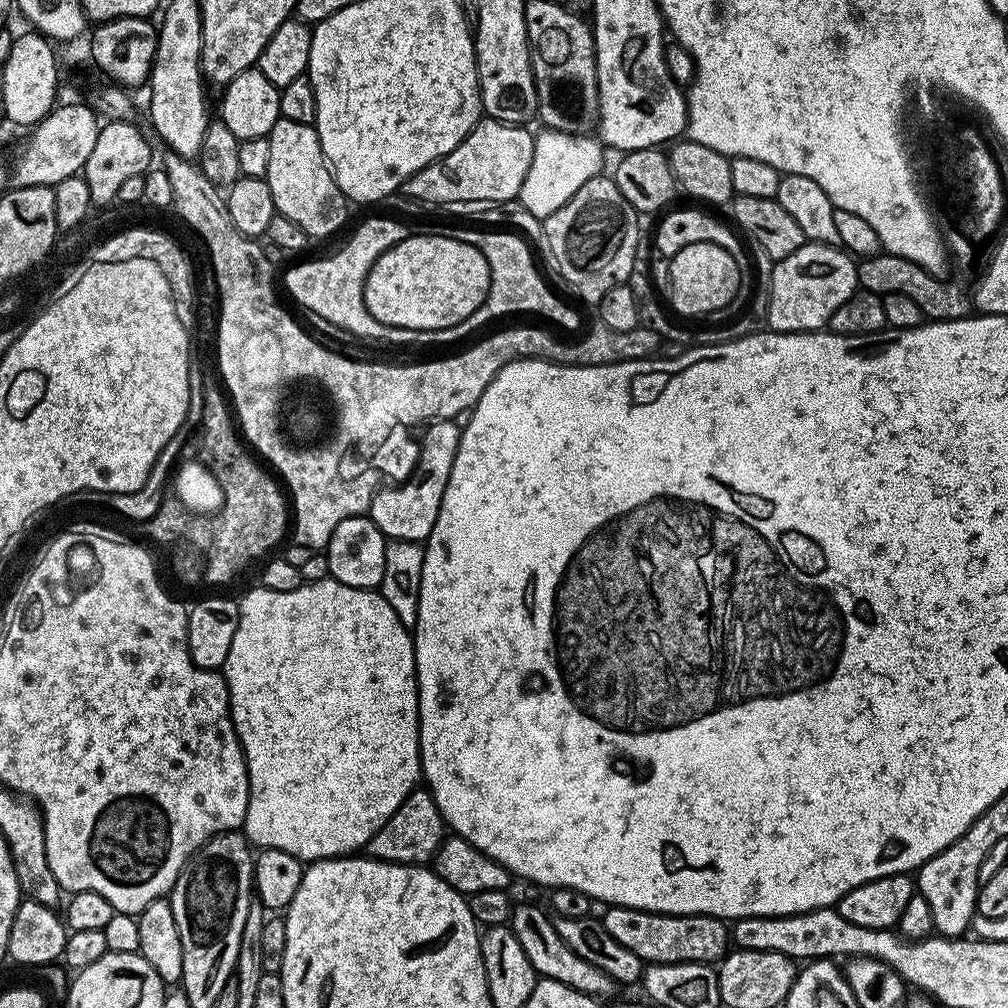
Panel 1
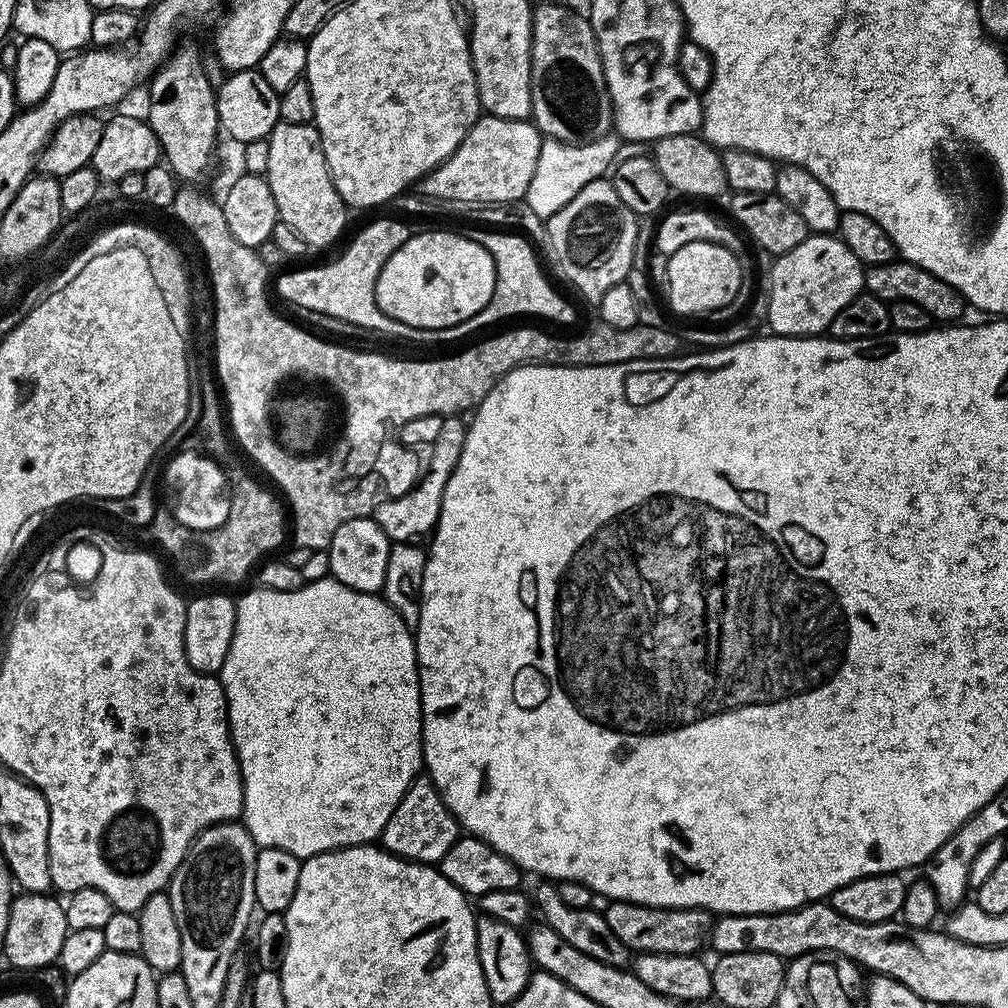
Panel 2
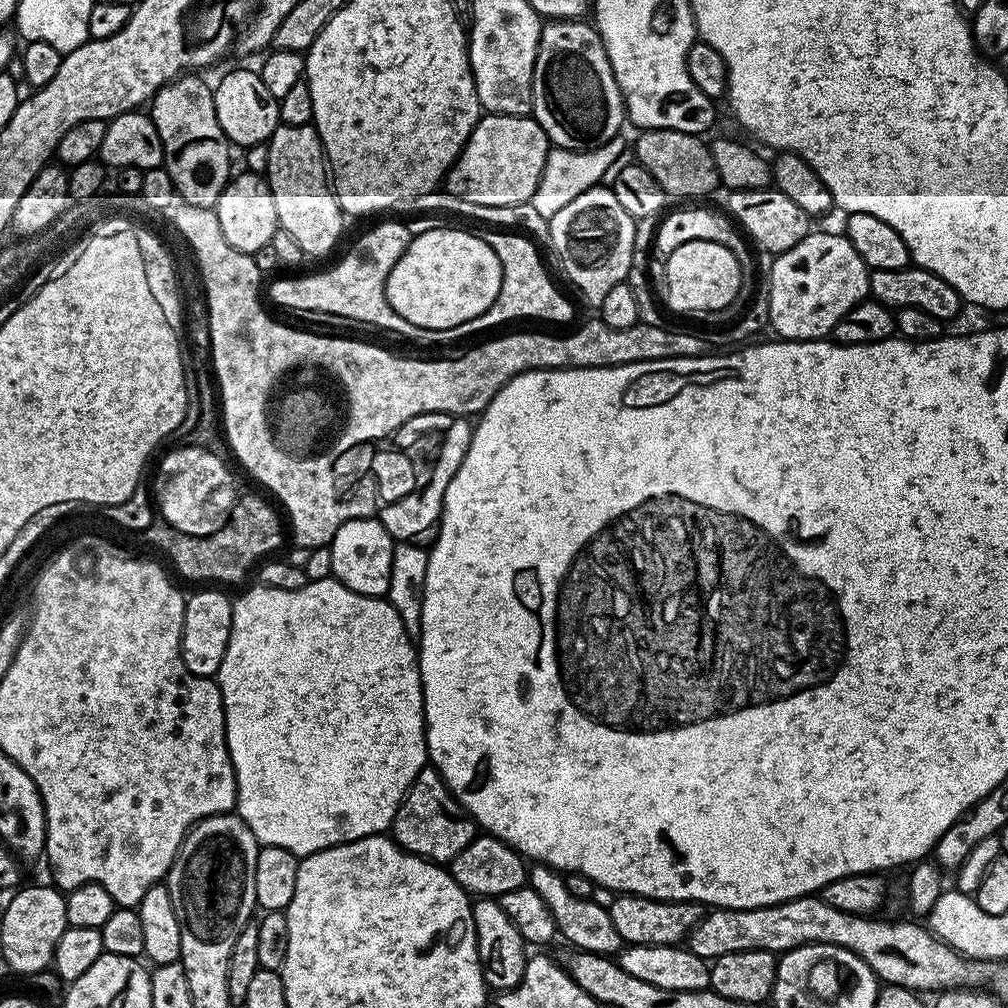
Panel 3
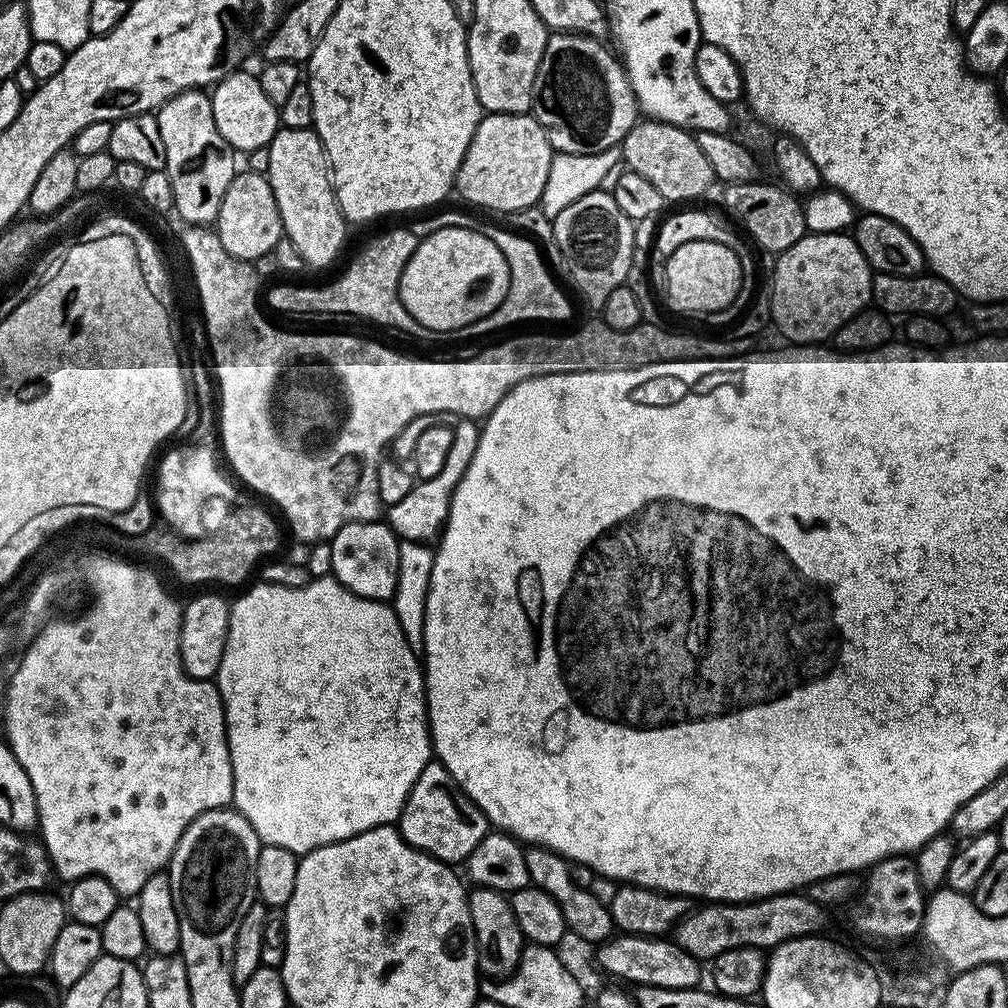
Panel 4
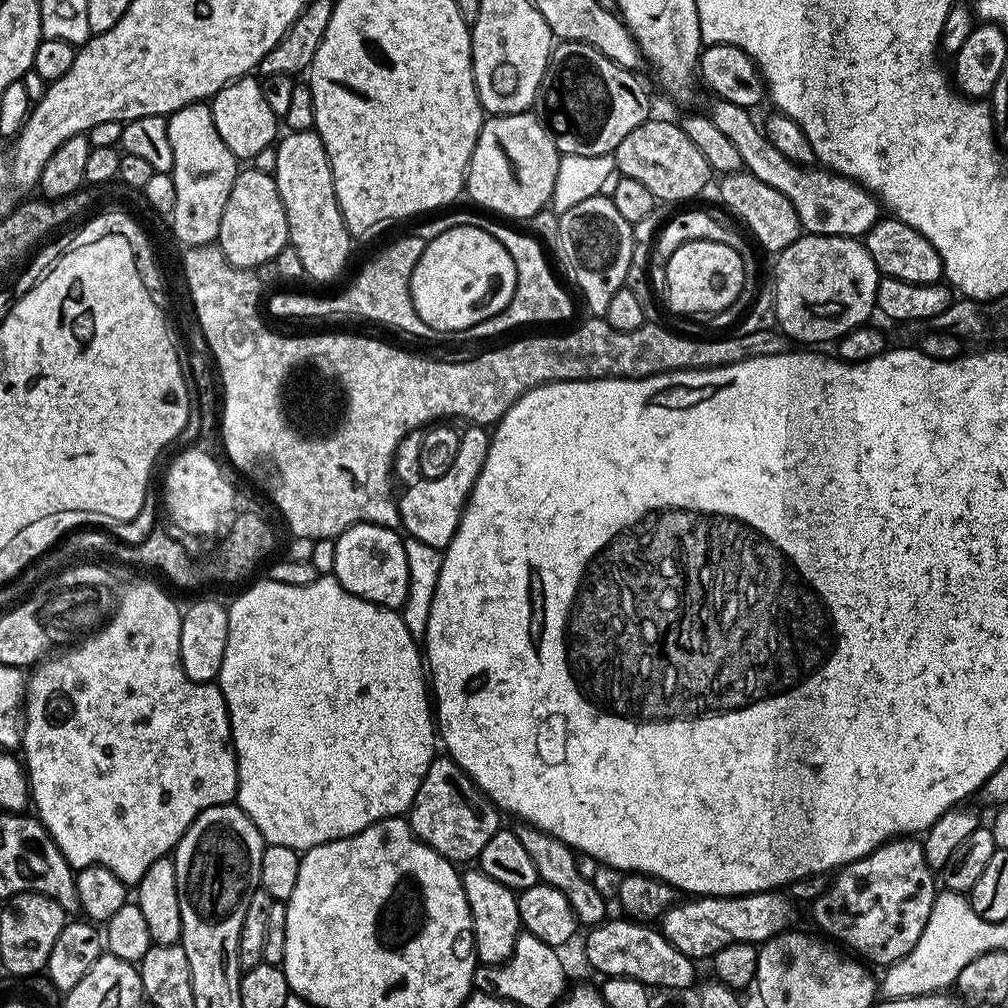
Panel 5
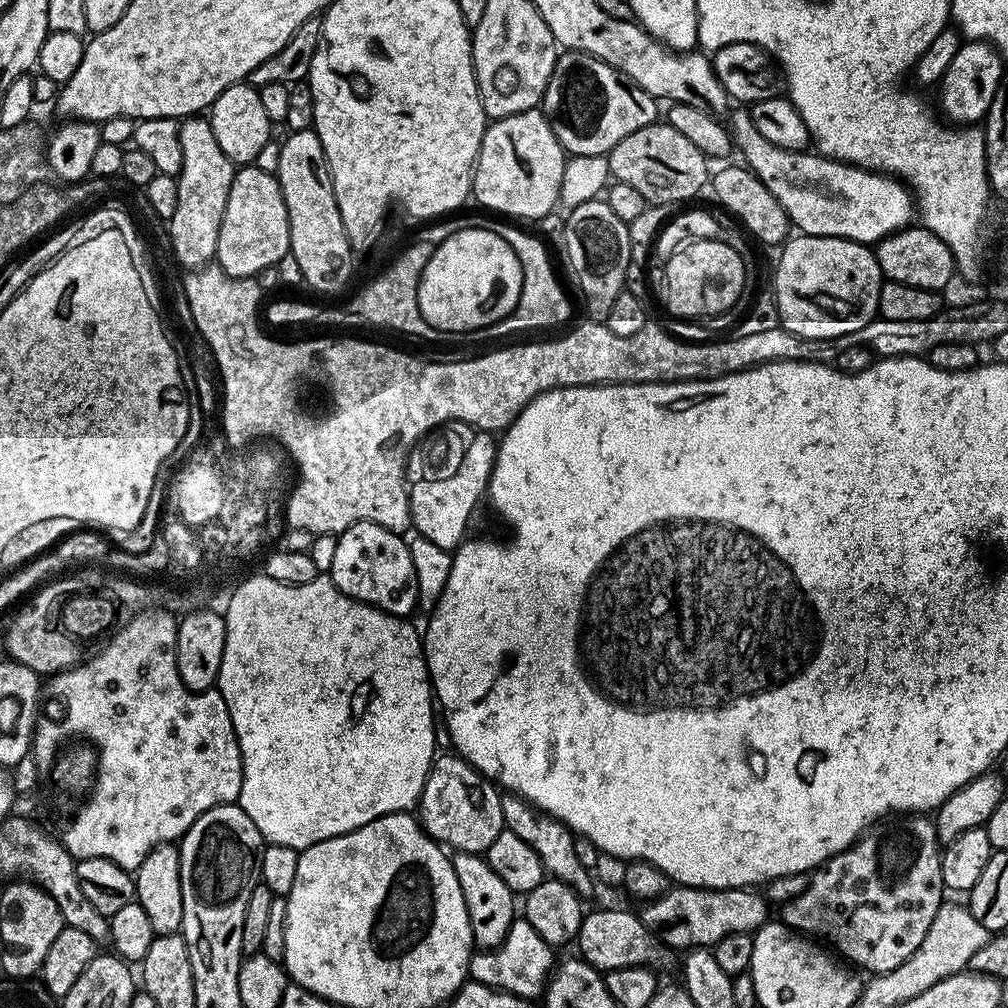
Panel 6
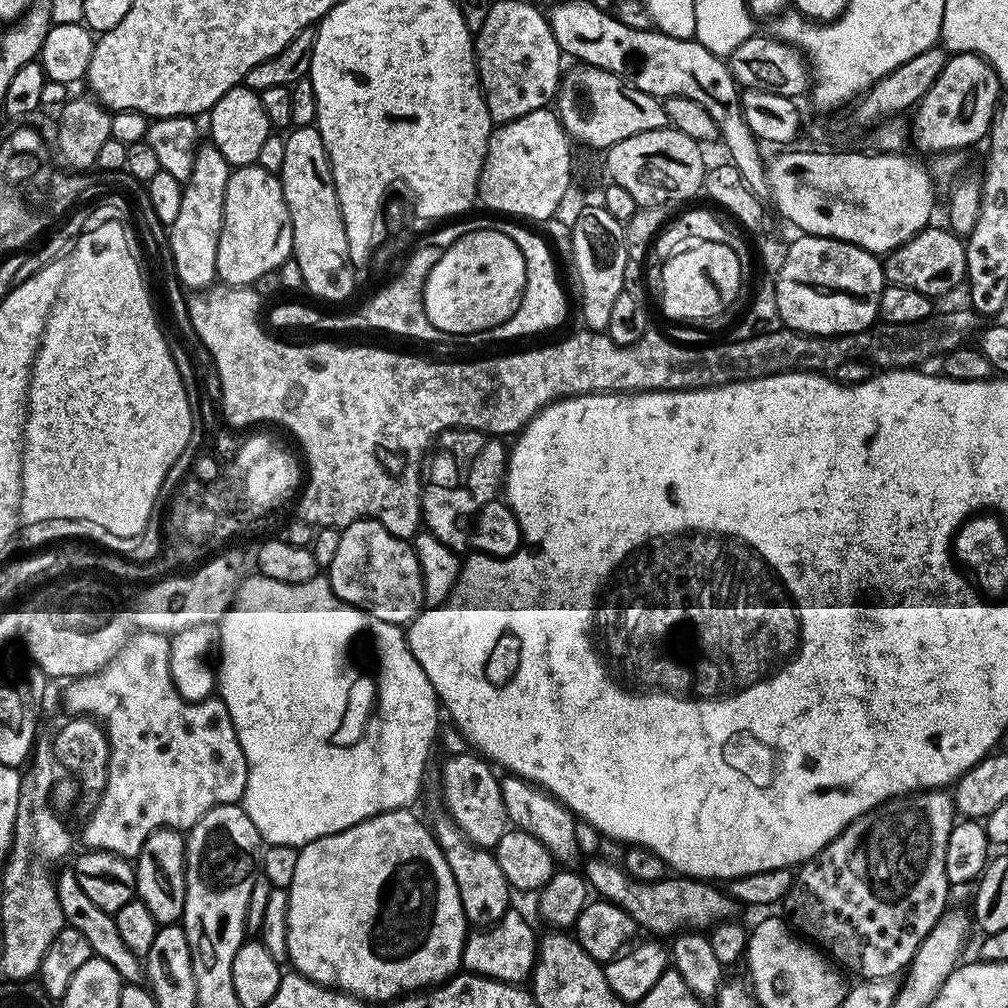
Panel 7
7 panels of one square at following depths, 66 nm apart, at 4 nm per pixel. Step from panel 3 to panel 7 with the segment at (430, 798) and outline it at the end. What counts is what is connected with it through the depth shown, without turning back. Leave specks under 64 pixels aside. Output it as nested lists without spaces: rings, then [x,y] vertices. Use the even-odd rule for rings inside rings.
[[[468,752],[450,757],[440,772],[440,792],[444,795],[443,811],[460,828],[460,832],[466,834],[470,842],[480,848],[492,850],[502,834],[510,828],[506,806],[502,802],[500,781],[497,773],[492,773],[494,768],[489,761],[479,754]]]

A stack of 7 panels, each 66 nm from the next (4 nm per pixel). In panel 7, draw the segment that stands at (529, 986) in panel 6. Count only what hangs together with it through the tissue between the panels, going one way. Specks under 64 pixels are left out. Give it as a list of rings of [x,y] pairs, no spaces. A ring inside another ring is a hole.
[[[509,910],[497,924],[469,931],[460,962],[465,973],[520,986],[531,977],[532,969],[536,967],[537,947],[538,932],[532,929],[531,922],[522,913]]]

